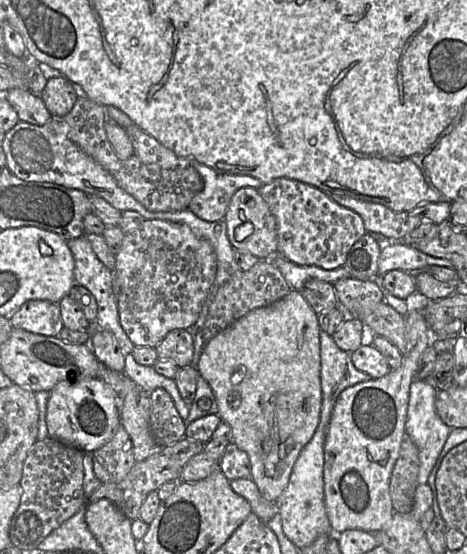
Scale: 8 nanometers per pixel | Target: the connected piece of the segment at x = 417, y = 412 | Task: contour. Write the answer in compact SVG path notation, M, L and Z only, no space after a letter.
M414 379L409 388L409 400L405 423L405 432L418 448L419 471L418 485L427 484L428 477L444 447L451 428L438 416L434 401L436 390L425 379Z

